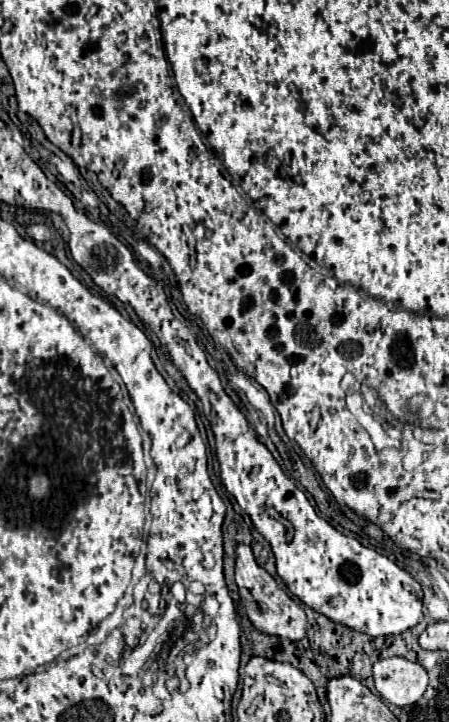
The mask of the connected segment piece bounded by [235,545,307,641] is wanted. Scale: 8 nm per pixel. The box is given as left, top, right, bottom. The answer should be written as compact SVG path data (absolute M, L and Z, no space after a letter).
M239 545L237 547L237 563L235 563L235 581L239 585L239 595L241 601L245 601L245 611L247 617L251 621L251 625L265 633L265 635L277 635L281 639L289 639L289 641L299 641L305 637L307 631L307 617L303 607L289 597L279 583L261 567L257 565L251 549L247 545Z

